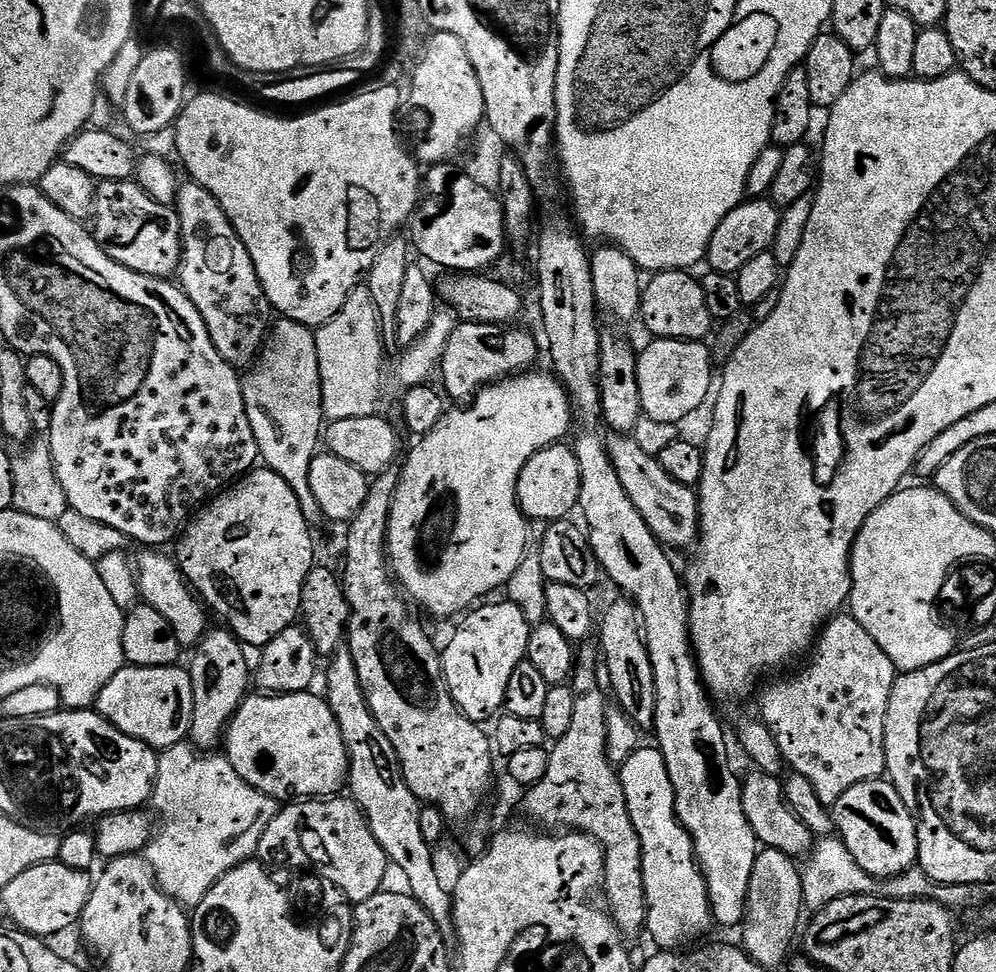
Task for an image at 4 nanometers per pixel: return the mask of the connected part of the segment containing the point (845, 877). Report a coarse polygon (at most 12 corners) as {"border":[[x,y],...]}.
{"border":[[820,838],[802,868],[812,910],[843,896],[976,904],[971,884],[936,884],[918,866],[883,880],[838,838]]}

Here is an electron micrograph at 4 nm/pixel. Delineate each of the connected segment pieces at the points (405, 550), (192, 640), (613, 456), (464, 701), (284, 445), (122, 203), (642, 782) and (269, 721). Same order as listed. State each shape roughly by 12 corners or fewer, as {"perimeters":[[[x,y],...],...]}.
{"perimeters":[[[559,380],[487,384],[399,469],[407,599],[459,617],[528,548],[520,471],[574,424]],[[136,557],[141,601],[166,618],[182,648],[208,630],[205,605],[178,563]],[[628,434],[608,458],[661,544],[700,535],[700,501]],[[484,602],[442,648],[462,715],[501,715],[528,654],[518,606]],[[277,319],[243,375],[260,460],[294,490],[309,484],[324,428],[315,333]],[[135,179],[97,183],[90,231],[114,262],[179,273],[180,216]],[[660,749],[619,767],[642,846],[645,931],[681,949],[713,925]],[[249,695],[222,748],[274,801],[345,791],[327,699]]]}

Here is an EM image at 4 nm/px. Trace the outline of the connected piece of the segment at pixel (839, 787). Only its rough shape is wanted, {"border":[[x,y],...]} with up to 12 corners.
{"border":[[851,614],[761,694],[785,765],[831,806],[885,775],[898,670]]}

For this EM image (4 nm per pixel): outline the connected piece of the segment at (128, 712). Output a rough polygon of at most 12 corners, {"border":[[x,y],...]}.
{"border":[[125,666],[94,705],[163,750],[192,730],[187,667]]}

